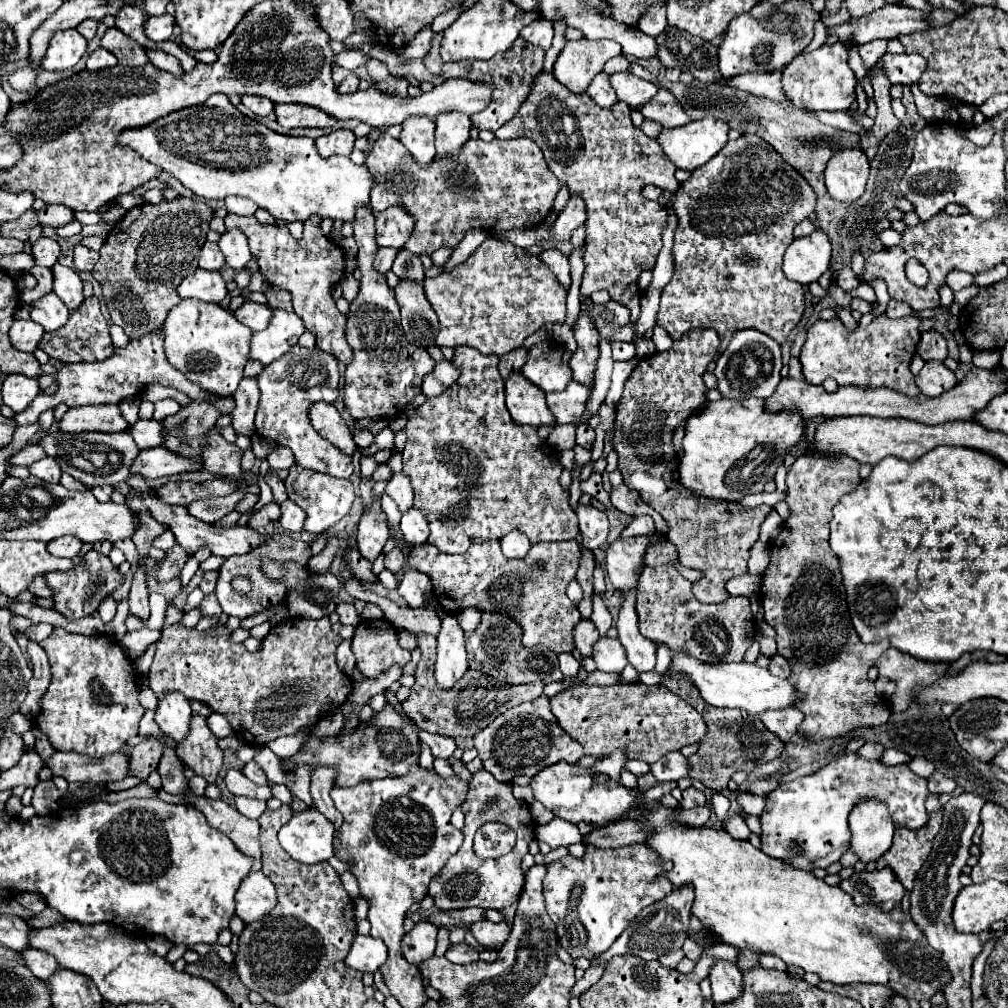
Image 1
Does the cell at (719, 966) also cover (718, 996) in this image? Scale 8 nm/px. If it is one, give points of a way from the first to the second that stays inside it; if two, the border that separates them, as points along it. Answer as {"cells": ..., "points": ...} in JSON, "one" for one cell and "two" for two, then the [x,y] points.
{"cells":"one","points":[[723,981]]}

